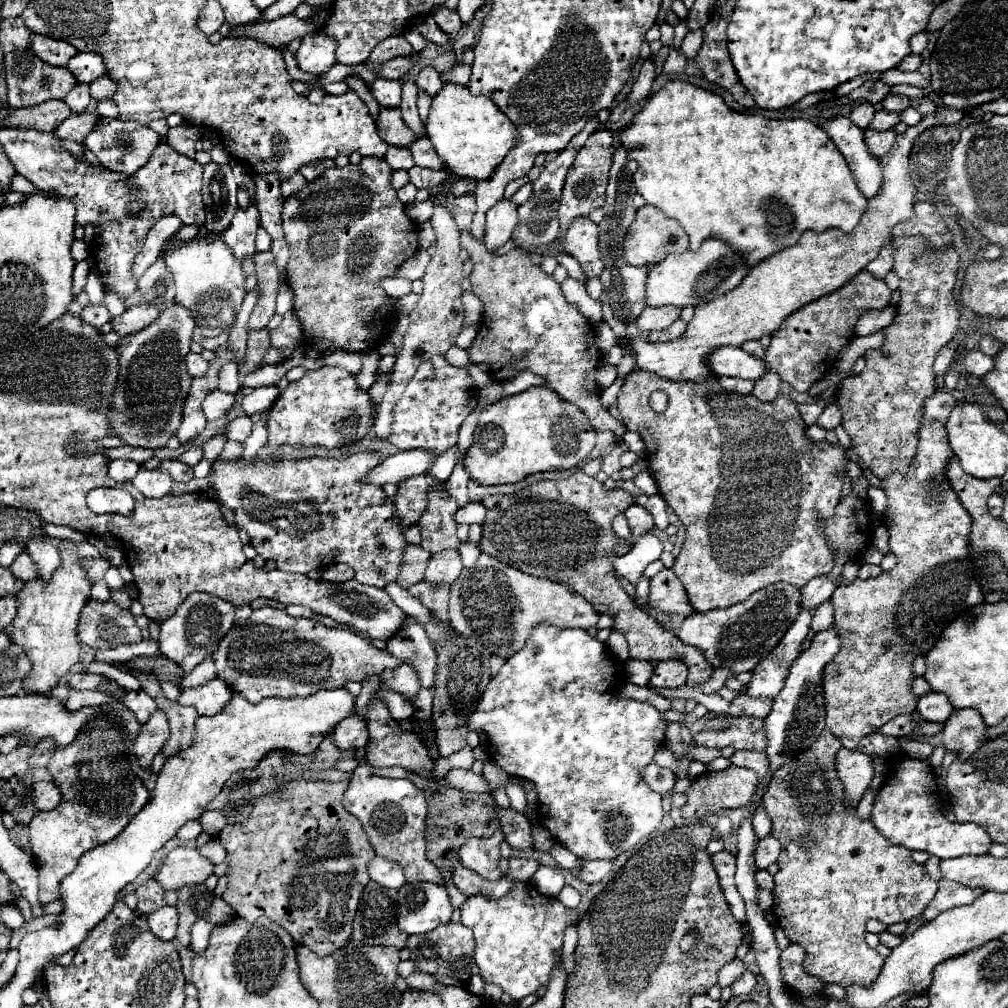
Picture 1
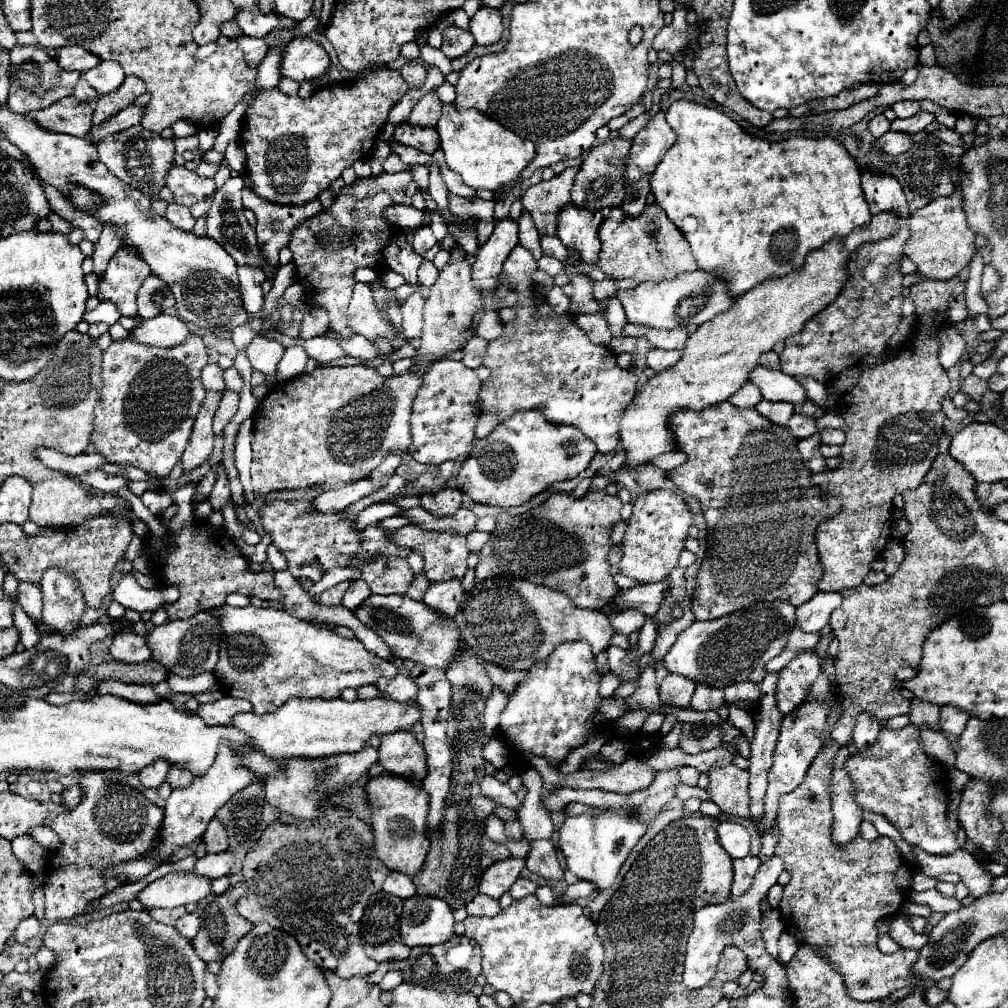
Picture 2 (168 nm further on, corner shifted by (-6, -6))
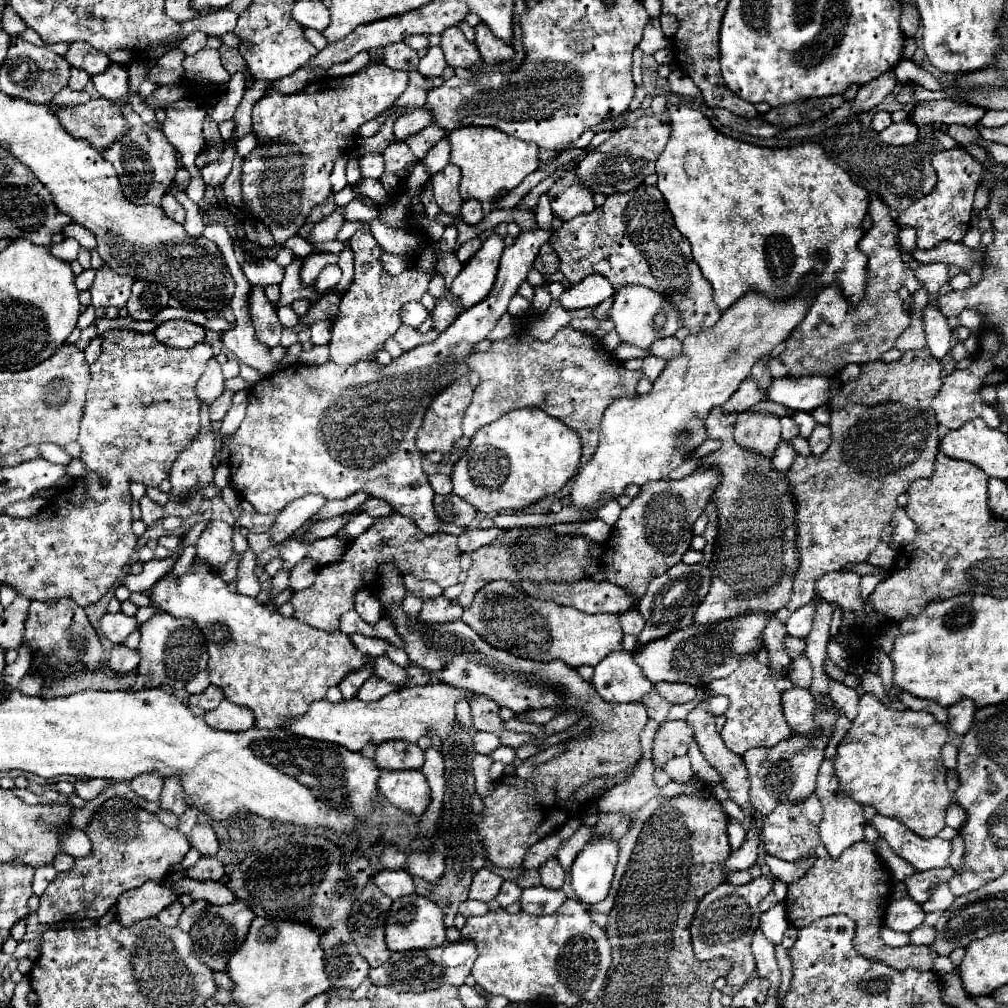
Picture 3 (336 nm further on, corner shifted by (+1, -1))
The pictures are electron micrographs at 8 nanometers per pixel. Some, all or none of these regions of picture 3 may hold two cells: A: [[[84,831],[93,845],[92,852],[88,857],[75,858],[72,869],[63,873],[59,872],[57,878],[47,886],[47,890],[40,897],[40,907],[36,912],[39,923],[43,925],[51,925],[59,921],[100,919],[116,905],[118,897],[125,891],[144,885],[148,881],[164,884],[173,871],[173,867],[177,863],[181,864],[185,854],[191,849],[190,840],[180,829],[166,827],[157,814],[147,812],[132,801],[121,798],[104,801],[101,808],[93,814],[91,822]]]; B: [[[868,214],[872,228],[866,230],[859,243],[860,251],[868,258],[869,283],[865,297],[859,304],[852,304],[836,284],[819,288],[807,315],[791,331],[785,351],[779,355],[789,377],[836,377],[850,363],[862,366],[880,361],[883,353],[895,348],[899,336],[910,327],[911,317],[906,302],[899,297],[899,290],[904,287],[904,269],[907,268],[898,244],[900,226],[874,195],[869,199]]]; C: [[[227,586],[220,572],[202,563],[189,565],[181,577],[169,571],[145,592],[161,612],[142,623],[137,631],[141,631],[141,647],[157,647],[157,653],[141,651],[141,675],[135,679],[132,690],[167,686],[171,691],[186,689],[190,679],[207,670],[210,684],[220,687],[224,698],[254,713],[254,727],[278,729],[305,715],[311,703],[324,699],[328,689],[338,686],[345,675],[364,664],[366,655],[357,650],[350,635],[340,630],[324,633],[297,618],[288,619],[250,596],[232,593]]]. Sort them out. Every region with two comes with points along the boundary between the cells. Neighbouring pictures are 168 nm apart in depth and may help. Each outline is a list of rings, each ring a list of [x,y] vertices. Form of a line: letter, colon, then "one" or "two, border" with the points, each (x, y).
A: one
B: one
C: two, border (161, 612), (188, 618), (195, 623), (205, 638), (206, 669)

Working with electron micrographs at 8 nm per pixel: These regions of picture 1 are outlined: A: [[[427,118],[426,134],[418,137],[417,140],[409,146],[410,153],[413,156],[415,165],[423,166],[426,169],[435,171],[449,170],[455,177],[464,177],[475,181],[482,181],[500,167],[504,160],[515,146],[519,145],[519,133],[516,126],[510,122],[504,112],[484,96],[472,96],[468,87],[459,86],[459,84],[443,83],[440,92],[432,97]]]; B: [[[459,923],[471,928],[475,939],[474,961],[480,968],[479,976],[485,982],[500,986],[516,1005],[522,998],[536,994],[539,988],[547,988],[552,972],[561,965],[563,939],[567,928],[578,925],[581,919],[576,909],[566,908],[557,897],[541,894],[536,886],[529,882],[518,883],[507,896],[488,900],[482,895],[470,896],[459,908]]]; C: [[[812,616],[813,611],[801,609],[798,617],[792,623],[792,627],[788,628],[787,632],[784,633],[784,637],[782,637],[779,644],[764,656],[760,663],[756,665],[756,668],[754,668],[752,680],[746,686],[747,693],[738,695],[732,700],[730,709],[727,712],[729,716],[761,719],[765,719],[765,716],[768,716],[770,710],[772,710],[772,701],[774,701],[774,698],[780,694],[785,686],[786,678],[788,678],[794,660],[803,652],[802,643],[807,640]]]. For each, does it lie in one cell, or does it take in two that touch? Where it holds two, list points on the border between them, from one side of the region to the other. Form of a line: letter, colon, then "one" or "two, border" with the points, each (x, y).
A: two, border (426, 134), (435, 151), (445, 168)
B: one
C: two, border (746, 694), (768, 697), (772, 700)

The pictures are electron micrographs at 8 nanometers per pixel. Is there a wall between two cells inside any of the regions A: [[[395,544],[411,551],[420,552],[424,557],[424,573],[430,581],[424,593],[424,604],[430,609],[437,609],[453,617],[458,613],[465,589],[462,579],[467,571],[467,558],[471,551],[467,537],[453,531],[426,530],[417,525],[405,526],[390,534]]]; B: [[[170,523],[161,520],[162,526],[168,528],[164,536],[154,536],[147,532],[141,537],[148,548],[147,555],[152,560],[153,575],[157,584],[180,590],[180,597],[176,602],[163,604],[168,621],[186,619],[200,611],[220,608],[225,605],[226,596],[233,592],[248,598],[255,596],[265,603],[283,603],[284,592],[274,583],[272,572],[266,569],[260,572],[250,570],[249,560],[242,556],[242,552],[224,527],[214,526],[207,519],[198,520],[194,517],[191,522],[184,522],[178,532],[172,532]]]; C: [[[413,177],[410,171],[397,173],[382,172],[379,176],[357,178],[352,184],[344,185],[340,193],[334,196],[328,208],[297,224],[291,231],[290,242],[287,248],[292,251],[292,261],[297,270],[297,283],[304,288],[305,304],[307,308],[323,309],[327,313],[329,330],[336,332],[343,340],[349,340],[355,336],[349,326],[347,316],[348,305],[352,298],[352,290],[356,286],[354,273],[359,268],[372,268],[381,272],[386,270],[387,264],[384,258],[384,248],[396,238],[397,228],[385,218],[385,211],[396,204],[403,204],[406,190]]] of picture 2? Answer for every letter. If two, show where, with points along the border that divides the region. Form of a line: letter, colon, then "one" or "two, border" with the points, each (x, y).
A: two, border (461, 579), (454, 576), (442, 581), (430, 582)
B: one
C: one

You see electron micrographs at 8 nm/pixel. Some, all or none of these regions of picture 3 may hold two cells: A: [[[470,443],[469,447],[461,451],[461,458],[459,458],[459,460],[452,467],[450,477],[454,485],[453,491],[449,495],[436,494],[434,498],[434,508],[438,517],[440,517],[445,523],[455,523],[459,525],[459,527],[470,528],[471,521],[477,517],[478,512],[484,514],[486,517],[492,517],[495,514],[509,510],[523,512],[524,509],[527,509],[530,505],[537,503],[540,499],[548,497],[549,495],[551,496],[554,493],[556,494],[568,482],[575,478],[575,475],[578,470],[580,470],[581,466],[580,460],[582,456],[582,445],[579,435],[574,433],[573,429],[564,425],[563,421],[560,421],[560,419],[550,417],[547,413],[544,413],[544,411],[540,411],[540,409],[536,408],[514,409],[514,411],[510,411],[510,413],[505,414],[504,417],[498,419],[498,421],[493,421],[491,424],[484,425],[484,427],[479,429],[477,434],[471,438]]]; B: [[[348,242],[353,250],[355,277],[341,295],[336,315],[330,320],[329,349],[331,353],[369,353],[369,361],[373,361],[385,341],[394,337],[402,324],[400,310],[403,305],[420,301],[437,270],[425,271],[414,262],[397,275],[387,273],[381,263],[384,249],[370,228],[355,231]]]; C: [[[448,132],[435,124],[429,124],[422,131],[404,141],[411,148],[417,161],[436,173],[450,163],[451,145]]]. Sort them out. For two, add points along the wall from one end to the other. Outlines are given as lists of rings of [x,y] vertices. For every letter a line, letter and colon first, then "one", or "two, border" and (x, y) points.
A: two, border (452, 491), (465, 500), (478, 511)
B: one
C: two, border (446, 137), (441, 138), (421, 161)

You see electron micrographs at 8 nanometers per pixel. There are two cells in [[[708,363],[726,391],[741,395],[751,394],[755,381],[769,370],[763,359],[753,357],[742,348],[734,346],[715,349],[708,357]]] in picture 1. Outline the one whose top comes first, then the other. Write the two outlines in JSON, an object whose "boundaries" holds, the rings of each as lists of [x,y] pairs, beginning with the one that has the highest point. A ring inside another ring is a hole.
{"boundaries":[[[[734,346],[715,349],[708,357],[708,363],[715,377],[729,376],[756,381],[769,370],[763,359],[753,357],[742,348]]],[[[729,376],[718,377],[718,380],[726,391],[736,392],[741,395],[751,394],[755,386],[755,381],[732,378]]]]}

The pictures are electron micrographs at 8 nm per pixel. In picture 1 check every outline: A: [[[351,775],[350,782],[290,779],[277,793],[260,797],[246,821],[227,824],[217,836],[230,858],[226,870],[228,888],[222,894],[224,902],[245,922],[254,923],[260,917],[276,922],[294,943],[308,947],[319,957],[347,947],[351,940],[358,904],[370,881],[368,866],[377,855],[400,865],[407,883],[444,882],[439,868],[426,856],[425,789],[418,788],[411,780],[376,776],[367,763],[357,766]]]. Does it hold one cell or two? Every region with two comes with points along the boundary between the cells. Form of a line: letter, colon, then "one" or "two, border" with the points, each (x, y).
A: two, border (349, 782), (342, 796), (343, 807), (361, 824), (369, 844), (377, 854)

